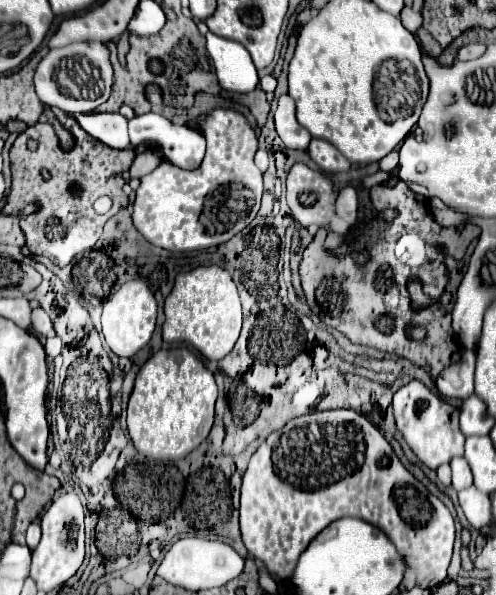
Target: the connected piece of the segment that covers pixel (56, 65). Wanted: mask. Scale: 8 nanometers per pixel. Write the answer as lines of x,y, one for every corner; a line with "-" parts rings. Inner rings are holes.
72,42
70,46
52,48
40,60
34,74
34,88
42,104
60,108
66,114
90,114
110,98
114,70
110,64
110,50
102,42
-
60,72
74,72
70,84
64,86
66,78
60,80

